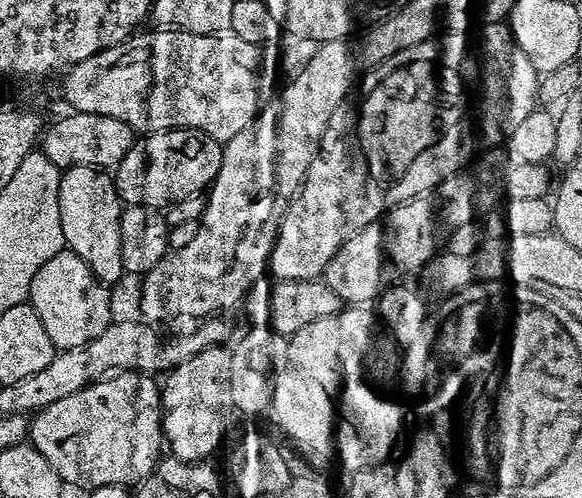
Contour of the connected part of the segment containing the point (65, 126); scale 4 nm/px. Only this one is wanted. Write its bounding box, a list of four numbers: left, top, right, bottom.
[41,112,137,171]

